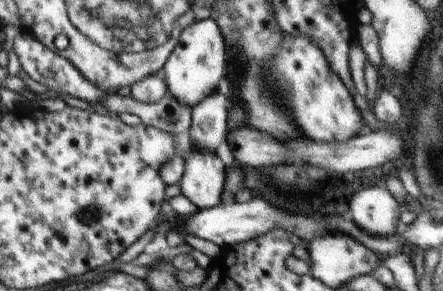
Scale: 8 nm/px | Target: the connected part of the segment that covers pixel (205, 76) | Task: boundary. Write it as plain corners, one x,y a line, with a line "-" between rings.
212,17
191,24
181,32
178,38
179,44
172,50
171,55
162,68
161,74
167,84
168,94
170,94
170,96
189,107
195,107
199,102
206,99
207,96
216,93
220,80
227,76
228,58
227,46
225,45
226,41
219,24

